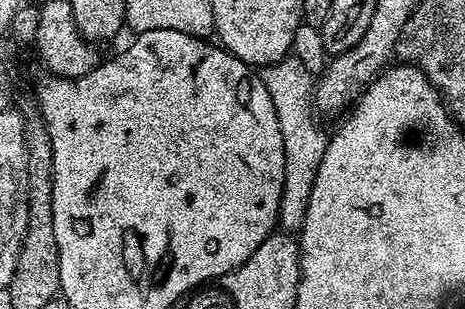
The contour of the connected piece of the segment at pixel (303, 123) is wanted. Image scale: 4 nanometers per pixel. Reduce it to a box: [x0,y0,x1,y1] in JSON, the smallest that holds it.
[259,54,327,230]

